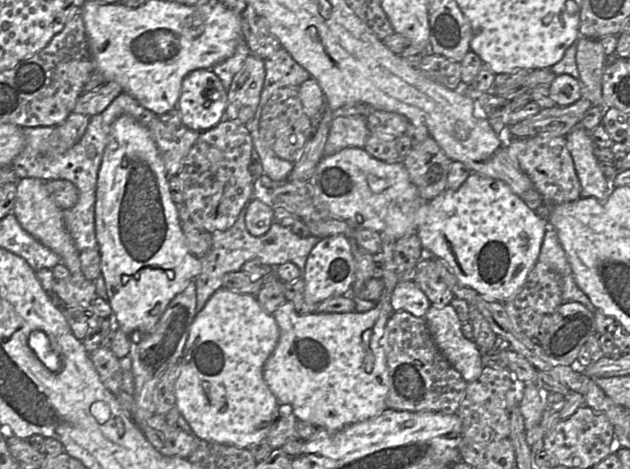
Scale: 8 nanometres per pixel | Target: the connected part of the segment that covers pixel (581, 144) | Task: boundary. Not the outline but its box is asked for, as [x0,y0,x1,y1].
[565,126,613,200]

